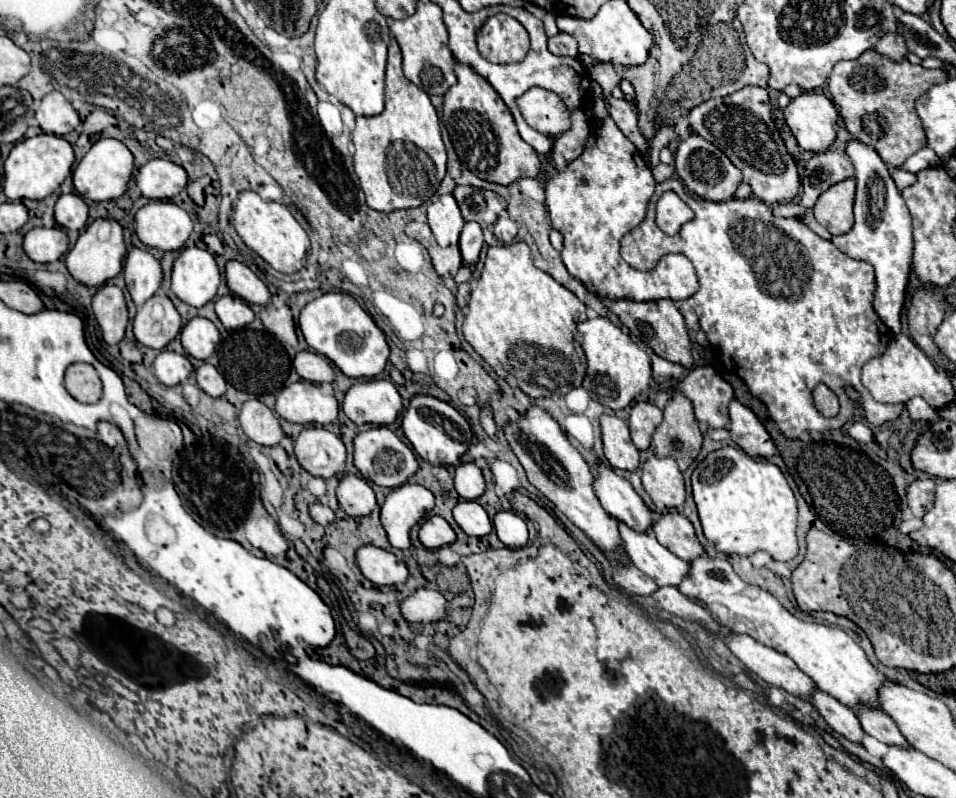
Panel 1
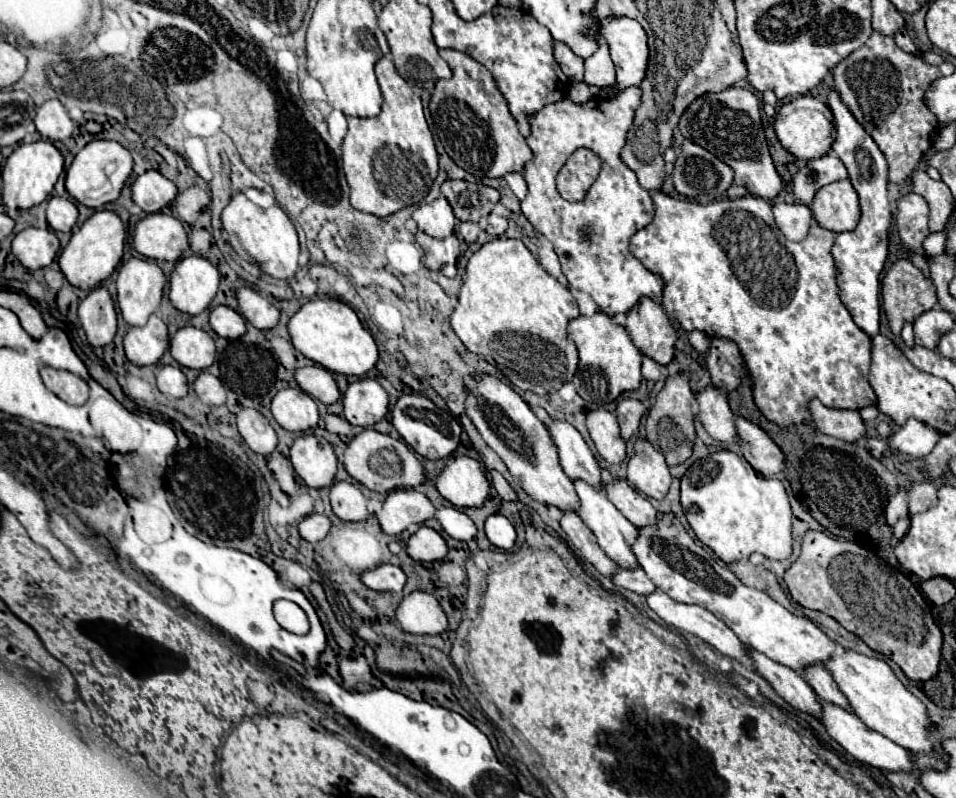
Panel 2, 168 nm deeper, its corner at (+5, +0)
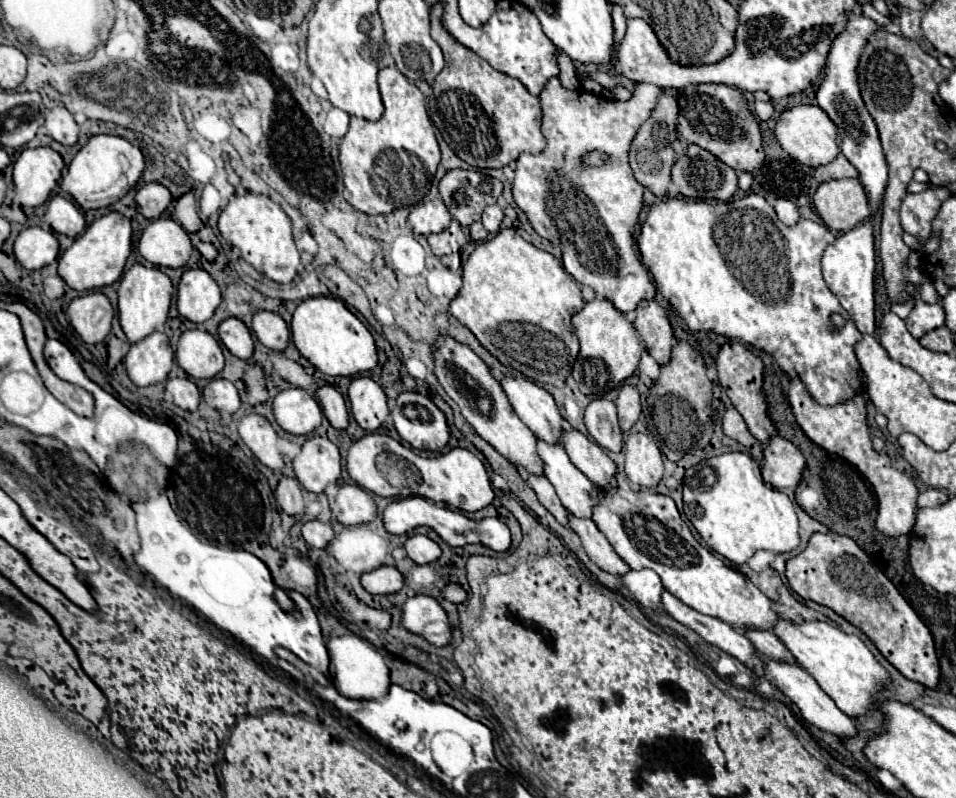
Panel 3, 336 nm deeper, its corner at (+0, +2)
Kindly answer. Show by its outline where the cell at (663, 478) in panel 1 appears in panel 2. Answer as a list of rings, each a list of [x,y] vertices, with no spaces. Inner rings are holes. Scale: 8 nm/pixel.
[[[647,440],[635,442],[635,452],[629,458],[627,482],[641,494],[661,500],[669,492],[671,474],[665,458]]]

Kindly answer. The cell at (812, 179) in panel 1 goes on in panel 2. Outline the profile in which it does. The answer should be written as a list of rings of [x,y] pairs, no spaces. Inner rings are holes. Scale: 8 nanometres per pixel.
[[[829,152],[821,158],[805,162],[797,170],[797,174],[793,176],[793,192],[799,202],[809,206],[819,188],[837,180],[845,180],[845,178],[847,178],[845,164],[835,154]]]

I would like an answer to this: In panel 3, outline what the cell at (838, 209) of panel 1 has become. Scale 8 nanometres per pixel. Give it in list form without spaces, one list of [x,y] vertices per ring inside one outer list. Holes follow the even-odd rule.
[[[830,180],[812,198],[818,216],[832,230],[852,230],[870,216],[868,196],[860,180]]]

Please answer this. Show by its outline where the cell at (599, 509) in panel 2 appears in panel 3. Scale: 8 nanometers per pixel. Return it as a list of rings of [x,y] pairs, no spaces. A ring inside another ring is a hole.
[[[538,440],[536,446],[544,464],[544,476],[554,486],[564,508],[580,518],[590,518],[592,506],[596,504],[596,490],[592,488],[590,480],[578,472],[578,468],[574,468],[560,446],[546,444],[544,440]]]

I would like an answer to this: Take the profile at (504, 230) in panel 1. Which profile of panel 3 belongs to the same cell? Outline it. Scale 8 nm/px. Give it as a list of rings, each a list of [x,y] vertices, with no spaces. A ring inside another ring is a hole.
[[[498,204],[486,206],[482,212],[482,224],[490,234],[496,234],[500,230],[500,222],[504,218],[504,212],[498,208]]]

